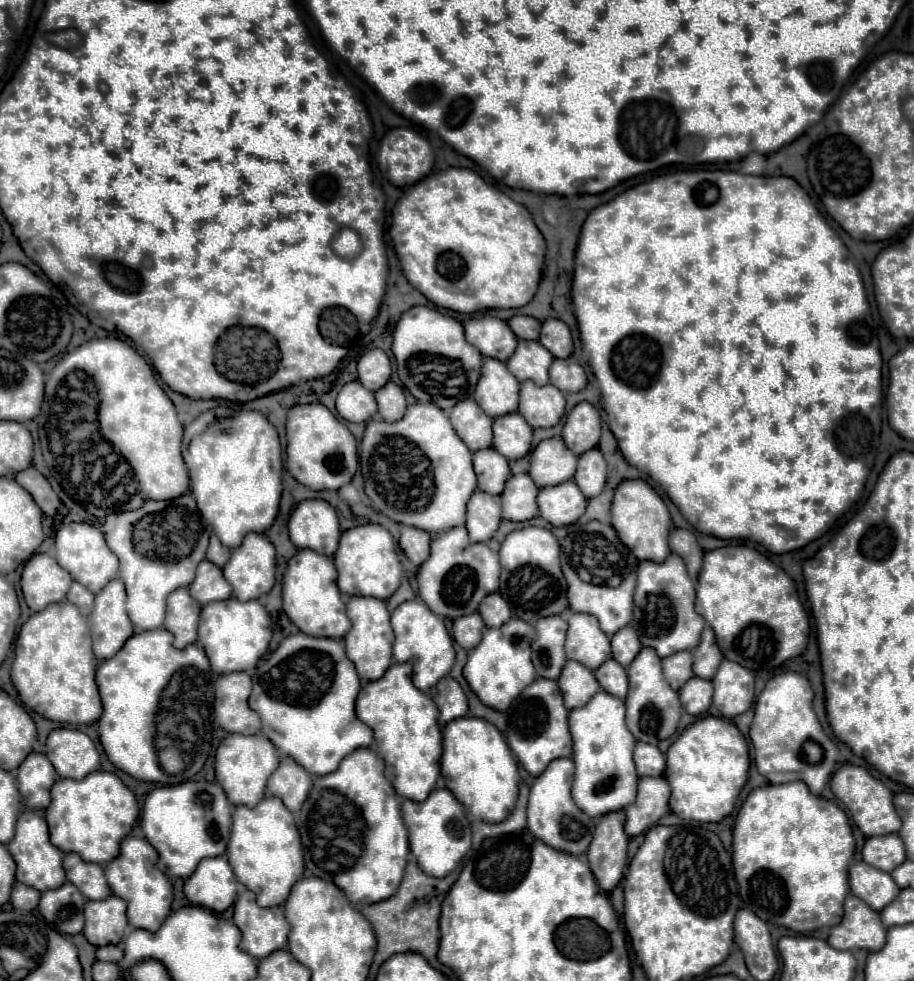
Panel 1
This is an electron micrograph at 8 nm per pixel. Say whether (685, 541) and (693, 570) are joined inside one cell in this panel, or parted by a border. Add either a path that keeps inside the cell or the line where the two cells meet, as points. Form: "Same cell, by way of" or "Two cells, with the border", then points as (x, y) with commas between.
Same cell, by way of (687, 556)

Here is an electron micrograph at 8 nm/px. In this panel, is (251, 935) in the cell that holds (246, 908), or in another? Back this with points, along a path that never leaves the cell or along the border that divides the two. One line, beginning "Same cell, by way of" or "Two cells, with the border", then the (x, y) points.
Same cell, by way of (252, 910)

